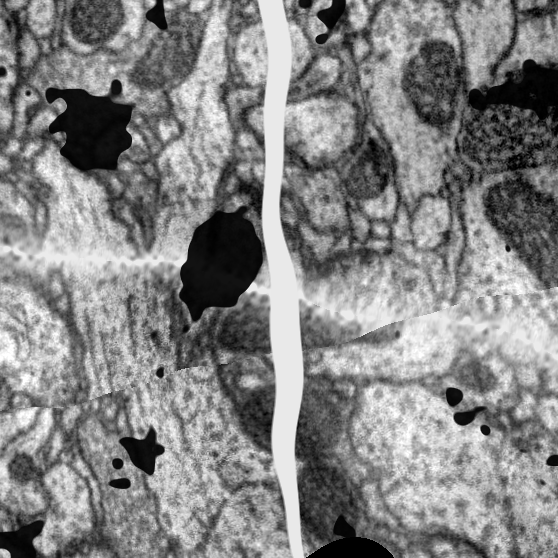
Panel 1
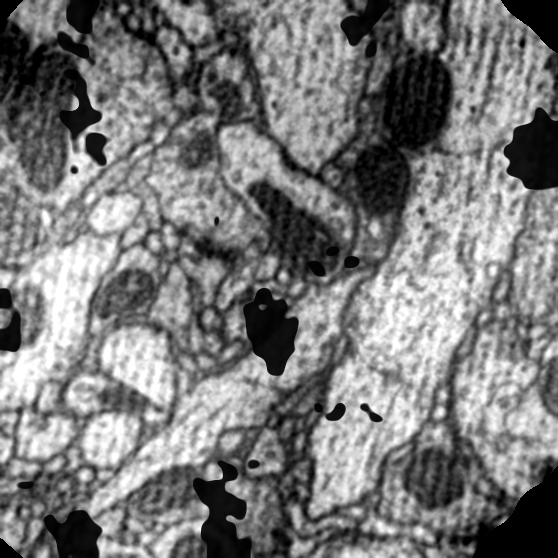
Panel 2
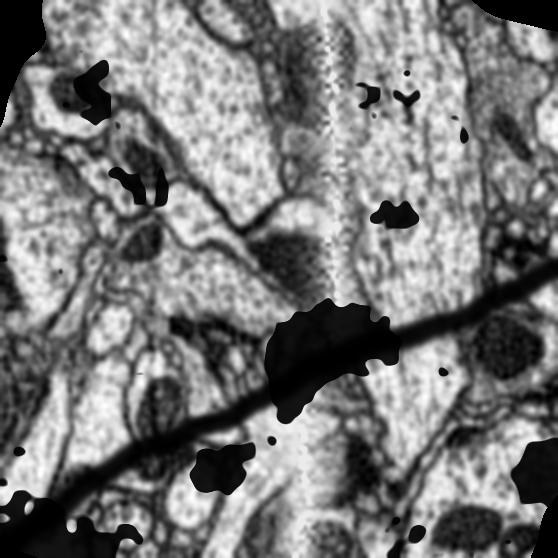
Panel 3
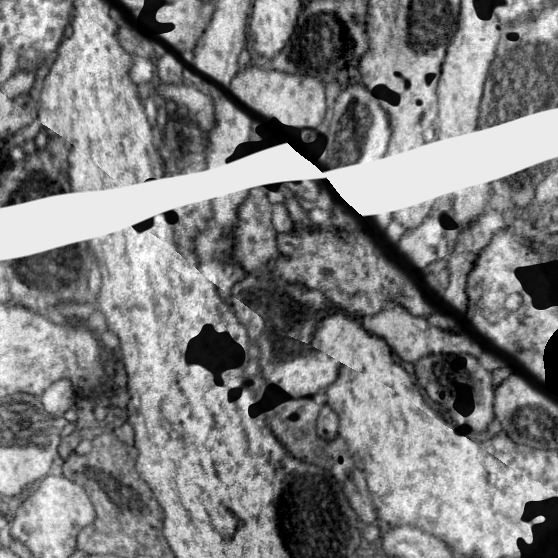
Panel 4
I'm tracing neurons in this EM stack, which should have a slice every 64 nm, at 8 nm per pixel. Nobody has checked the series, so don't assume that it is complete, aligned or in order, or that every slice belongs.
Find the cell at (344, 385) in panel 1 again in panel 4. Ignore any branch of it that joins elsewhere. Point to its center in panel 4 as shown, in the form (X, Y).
(328, 423)

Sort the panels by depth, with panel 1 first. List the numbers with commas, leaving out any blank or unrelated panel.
1, 2, 3, 4

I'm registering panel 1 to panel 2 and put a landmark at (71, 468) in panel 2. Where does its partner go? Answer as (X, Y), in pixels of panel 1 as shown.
(293, 1)

